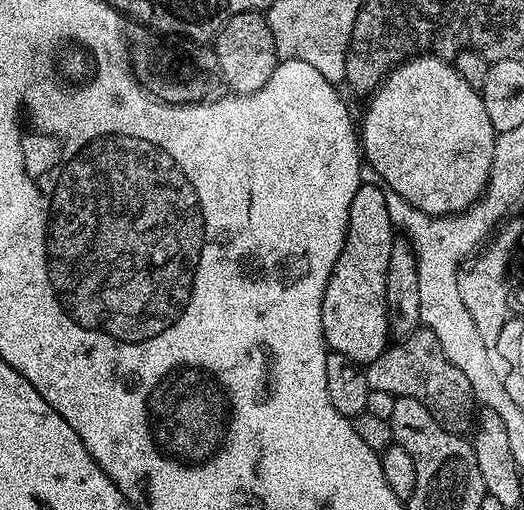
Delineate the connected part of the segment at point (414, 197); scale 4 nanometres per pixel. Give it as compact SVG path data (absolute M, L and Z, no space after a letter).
M415 55L386 74L381 85L369 94L366 114L360 117L360 149L364 161L378 172L377 180L396 191L411 205L433 217L449 217L477 201L486 190L494 154L492 119L484 111L482 94L453 69L449 60L433 55Z

